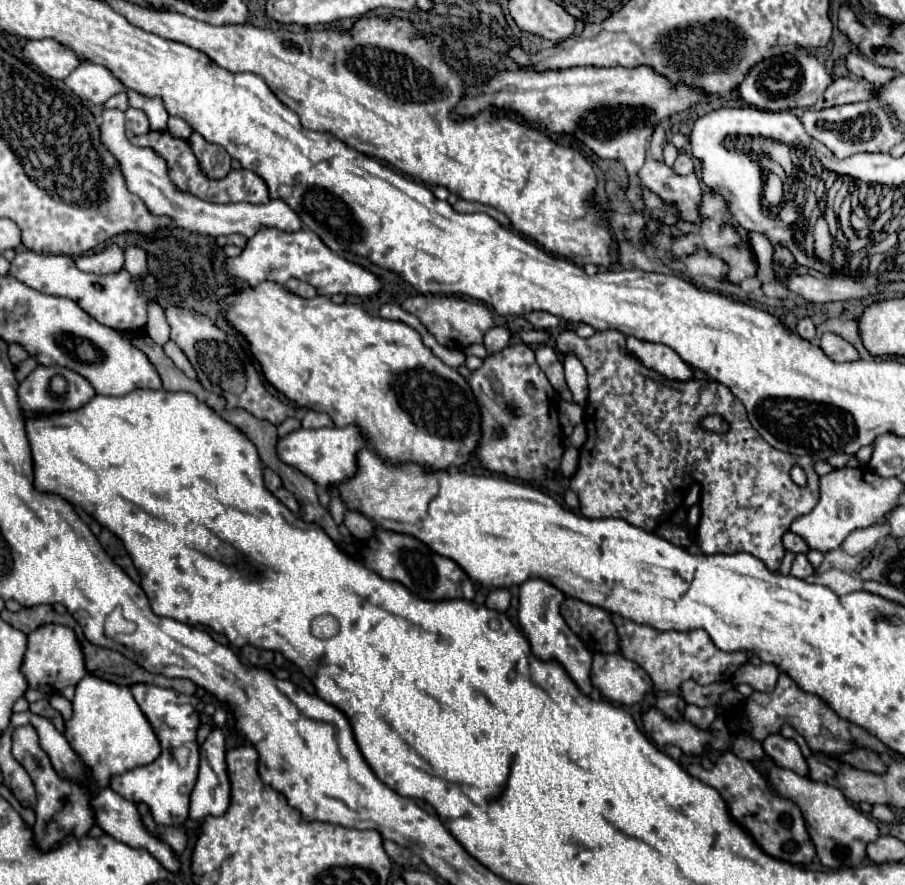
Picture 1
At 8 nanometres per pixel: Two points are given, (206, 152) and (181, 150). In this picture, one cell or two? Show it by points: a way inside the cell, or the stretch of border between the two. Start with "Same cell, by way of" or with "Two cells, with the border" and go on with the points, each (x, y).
Two cells, with the border (189, 140), (193, 153), (197, 156), (199, 165), (207, 177), (222, 179), (232, 169)

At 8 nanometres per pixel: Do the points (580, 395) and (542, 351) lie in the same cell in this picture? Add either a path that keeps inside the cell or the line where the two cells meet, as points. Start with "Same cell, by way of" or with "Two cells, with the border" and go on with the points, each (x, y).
Two cells, with the border (562, 357), (562, 362), (564, 365), (564, 376), (566, 383), (569, 386), (571, 393), (573, 394), (573, 402)

